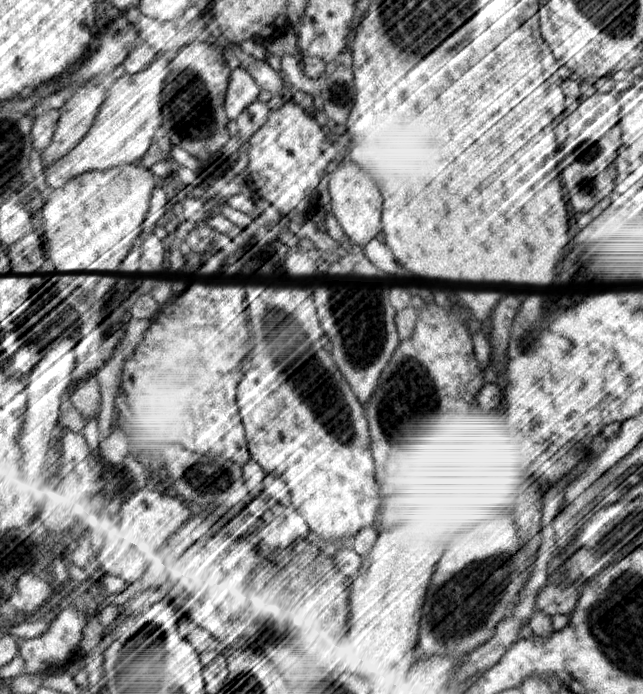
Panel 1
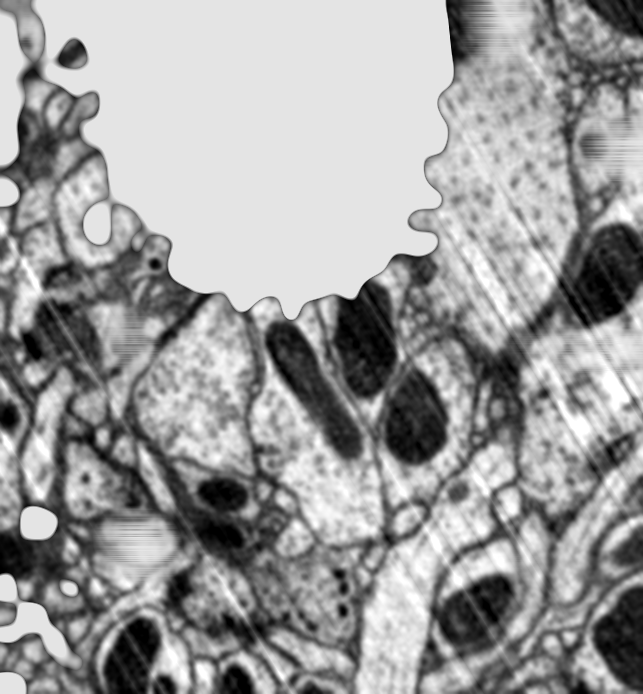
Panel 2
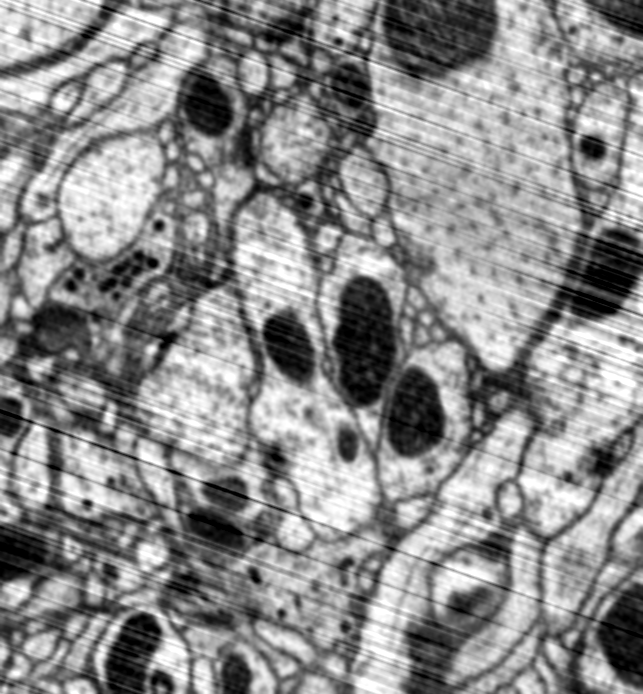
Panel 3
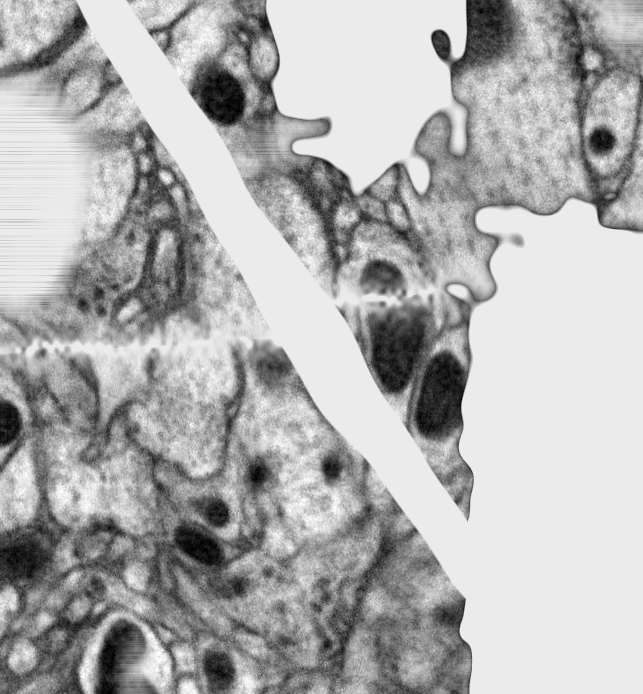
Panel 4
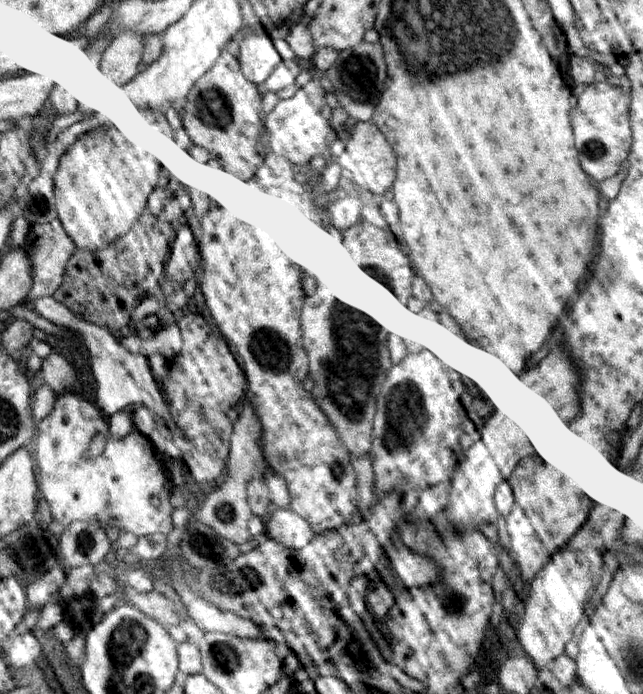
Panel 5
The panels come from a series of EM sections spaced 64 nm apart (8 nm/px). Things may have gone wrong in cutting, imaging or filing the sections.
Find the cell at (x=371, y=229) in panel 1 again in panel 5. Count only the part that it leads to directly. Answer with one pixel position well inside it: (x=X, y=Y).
(x=368, y=156)

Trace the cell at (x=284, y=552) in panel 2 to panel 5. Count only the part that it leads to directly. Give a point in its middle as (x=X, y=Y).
(x=287, y=530)

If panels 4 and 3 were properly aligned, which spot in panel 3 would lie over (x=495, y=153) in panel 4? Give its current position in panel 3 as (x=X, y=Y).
(x=486, y=164)

